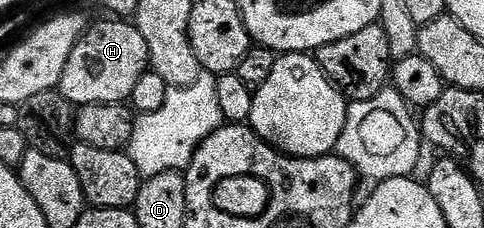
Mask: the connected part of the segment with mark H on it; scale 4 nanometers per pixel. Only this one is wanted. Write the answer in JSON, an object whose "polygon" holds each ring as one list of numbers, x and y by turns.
{"polygon":[[127,19,107,20,111,21,99,21,84,32,65,63,57,89,76,107,126,102,137,79,149,72,149,47,145,47,139,28]]}

